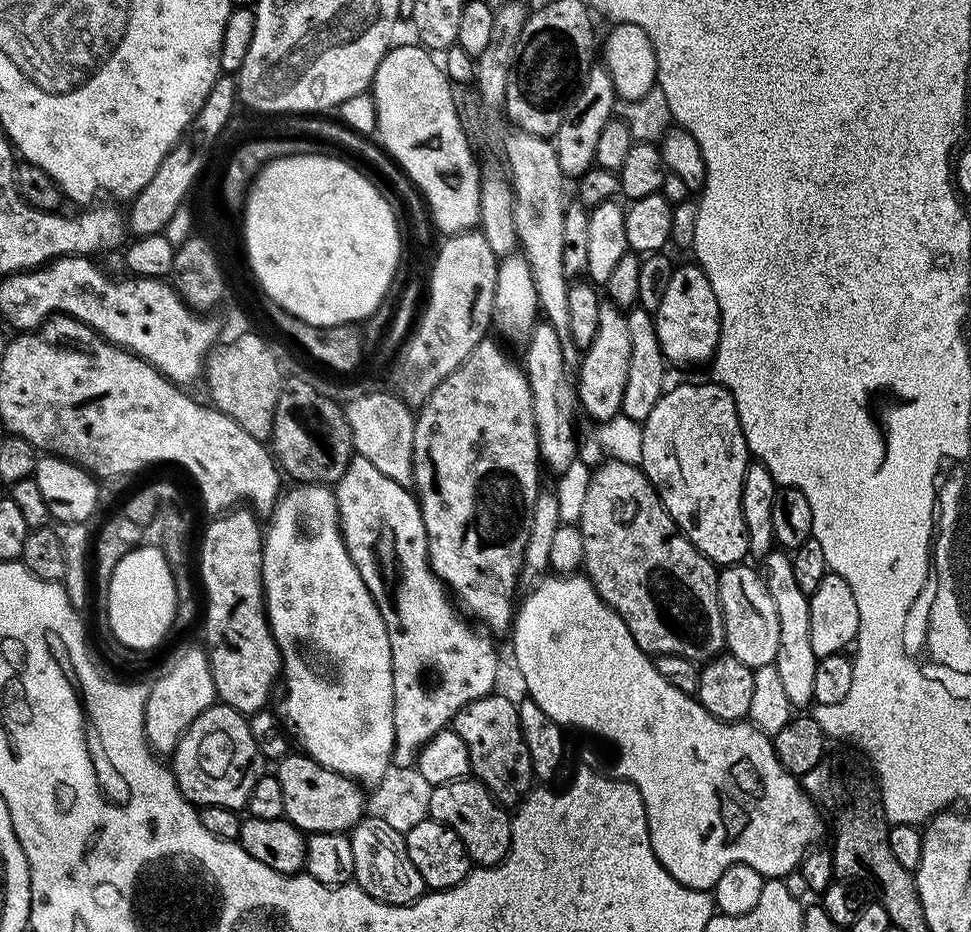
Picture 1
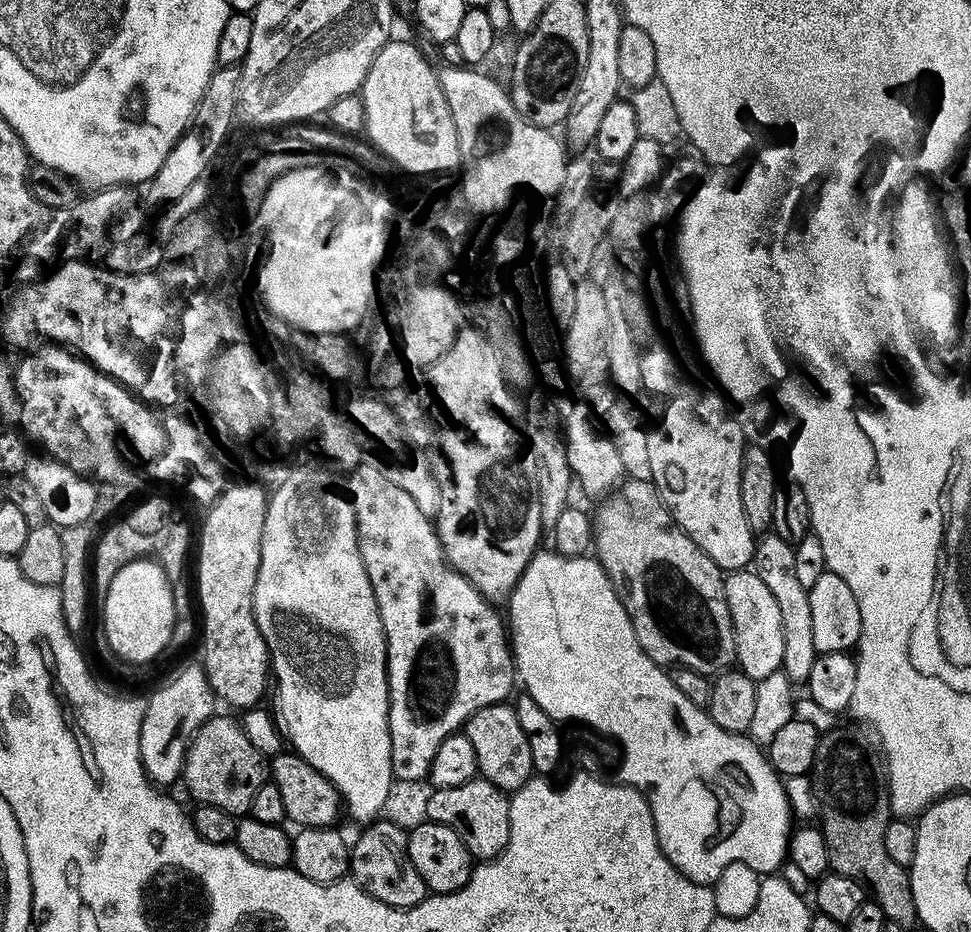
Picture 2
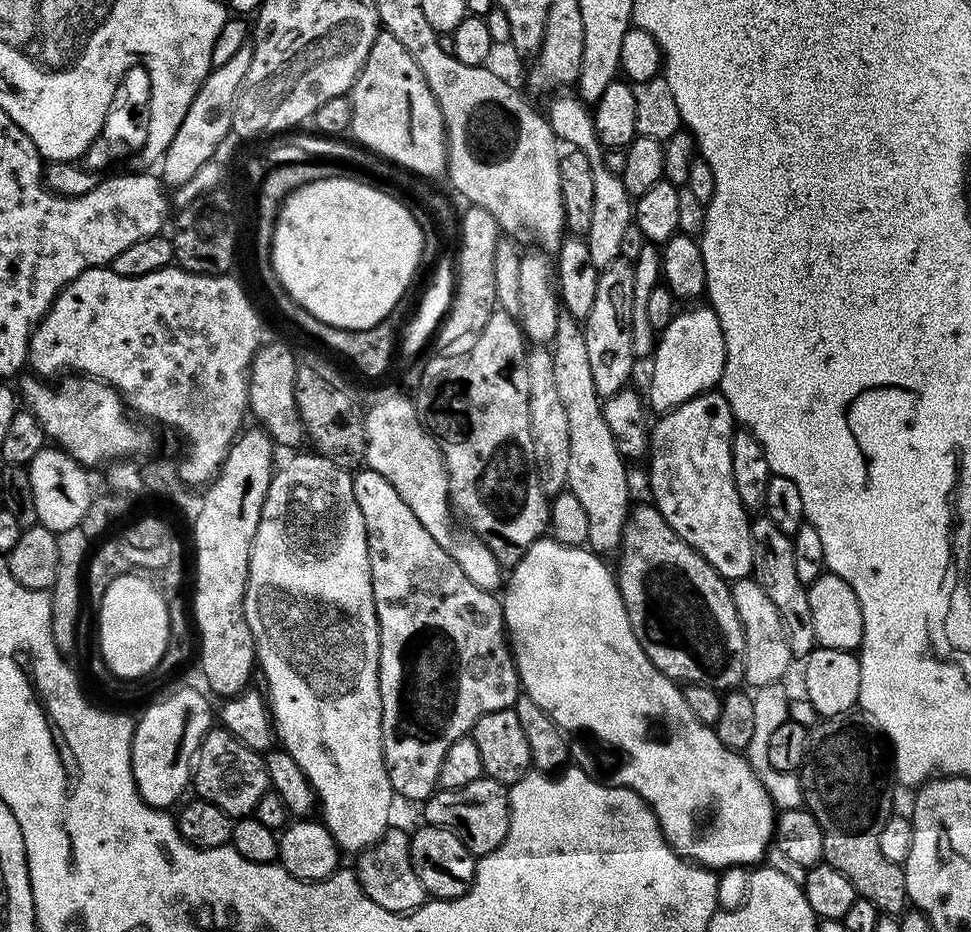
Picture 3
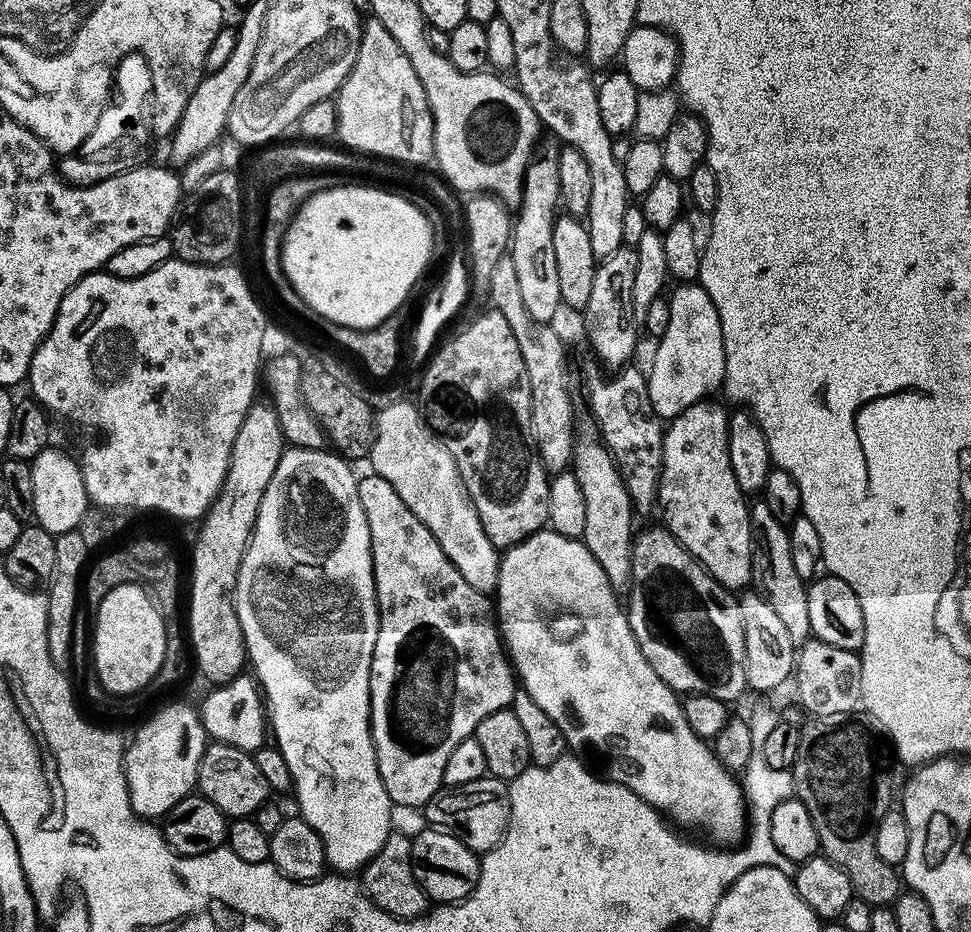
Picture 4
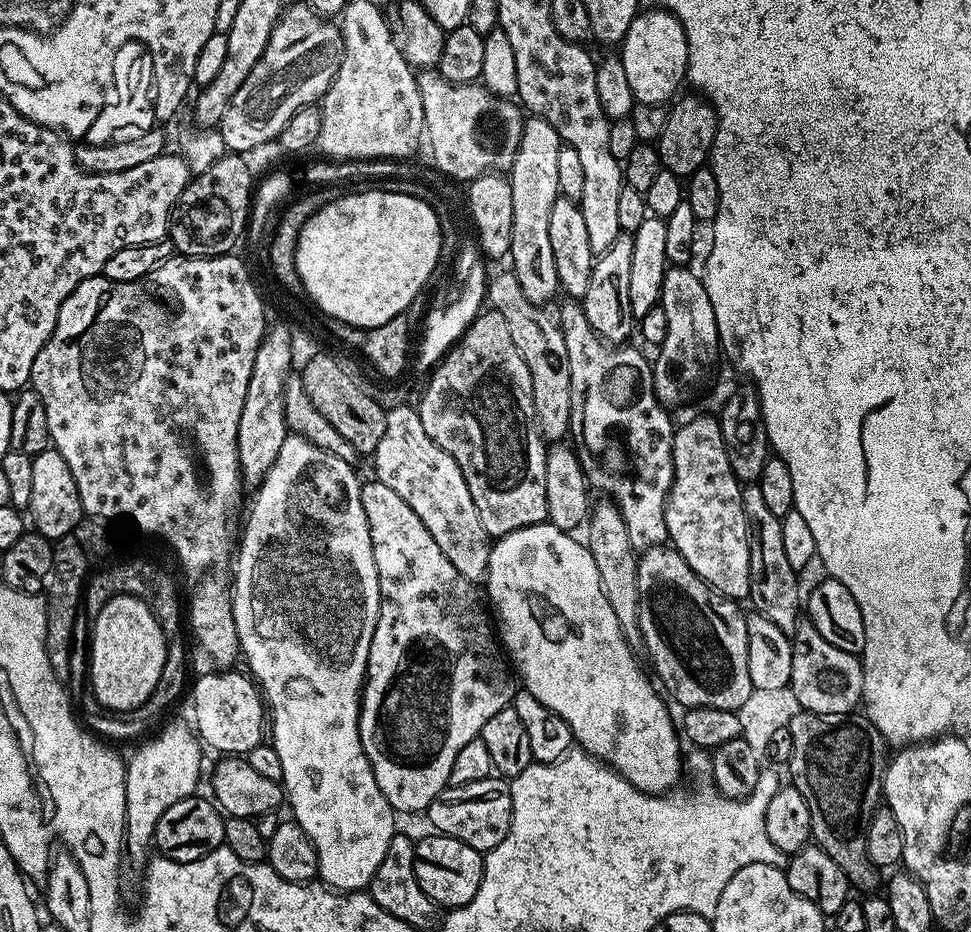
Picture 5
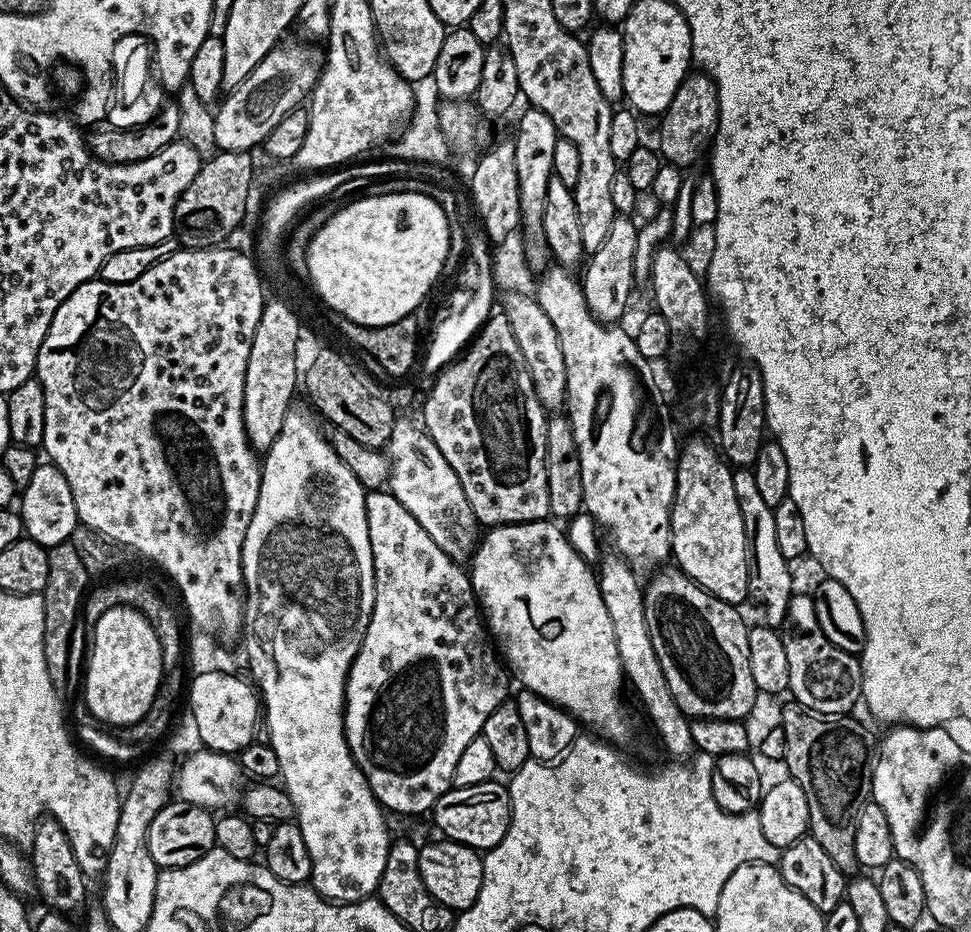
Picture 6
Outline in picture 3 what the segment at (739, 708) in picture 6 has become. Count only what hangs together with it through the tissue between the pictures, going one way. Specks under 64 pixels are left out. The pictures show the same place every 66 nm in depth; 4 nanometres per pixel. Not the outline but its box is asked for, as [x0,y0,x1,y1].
[614,503,744,690]

